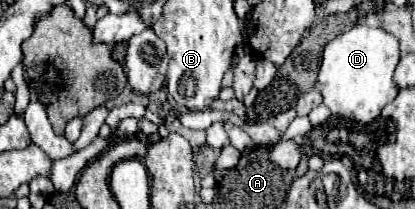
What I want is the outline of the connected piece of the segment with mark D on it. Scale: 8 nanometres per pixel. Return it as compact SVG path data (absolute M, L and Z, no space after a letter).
M355 25L351 31L335 37L325 45L317 89L333 115L357 123L371 123L381 115L381 109L397 97L397 85L393 81L397 63L399 43L391 33L383 31L381 27Z

